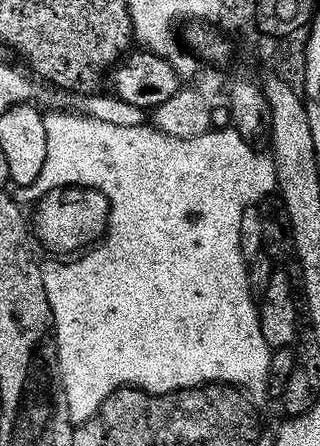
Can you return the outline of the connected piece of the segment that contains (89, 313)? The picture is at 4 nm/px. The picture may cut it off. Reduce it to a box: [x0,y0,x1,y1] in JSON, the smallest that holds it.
[34,112,277,424]

